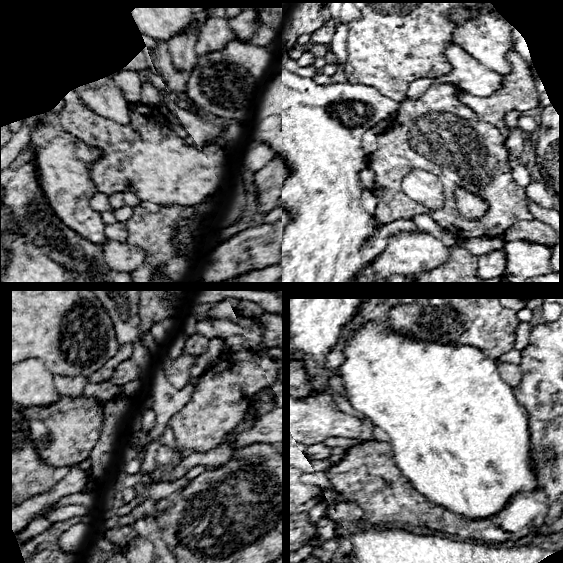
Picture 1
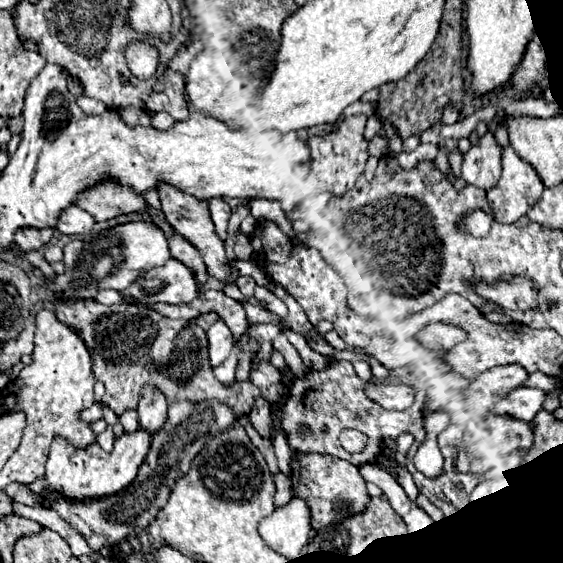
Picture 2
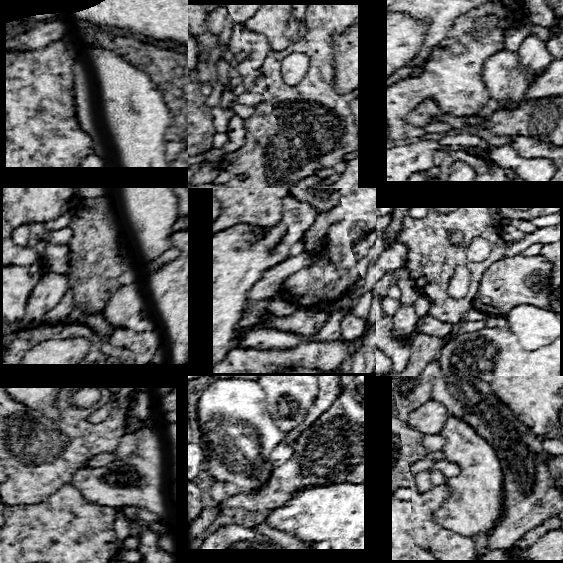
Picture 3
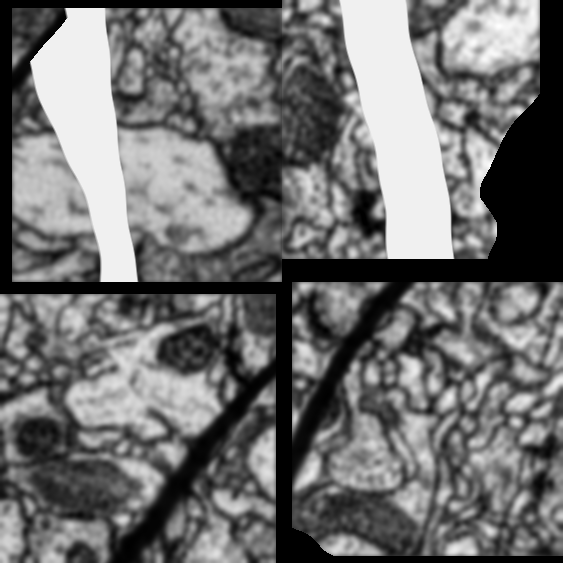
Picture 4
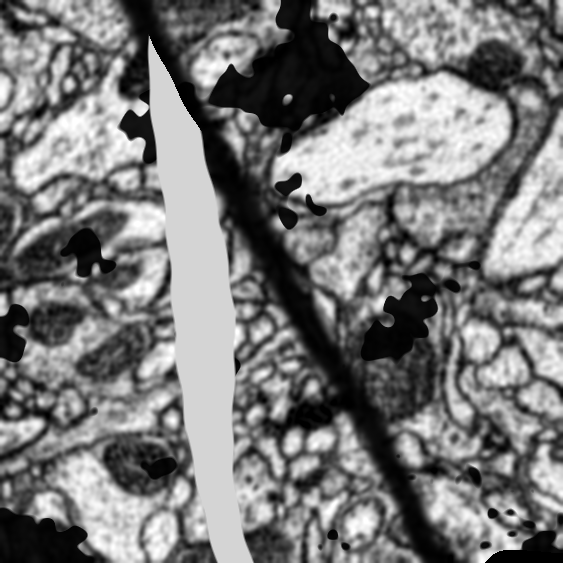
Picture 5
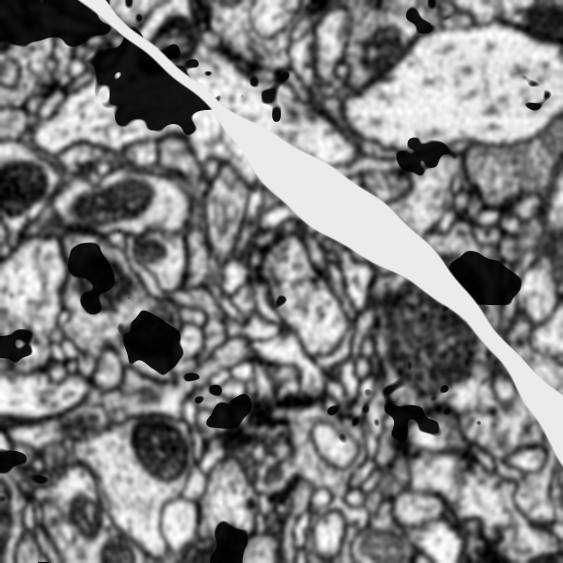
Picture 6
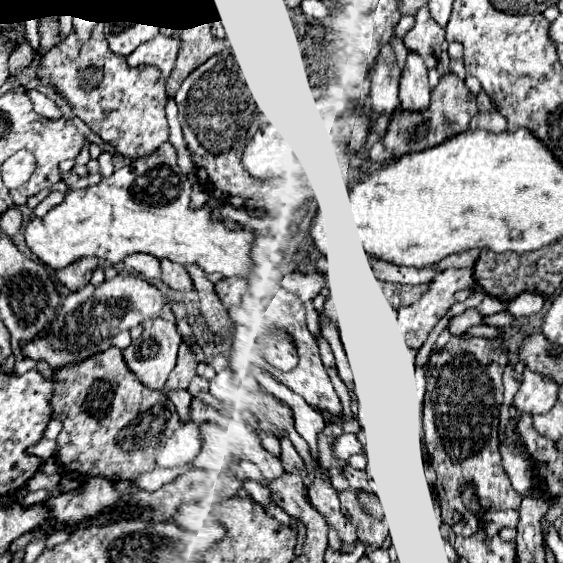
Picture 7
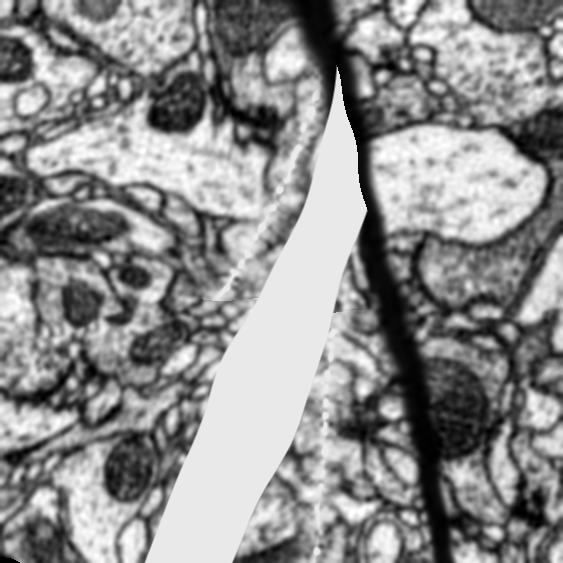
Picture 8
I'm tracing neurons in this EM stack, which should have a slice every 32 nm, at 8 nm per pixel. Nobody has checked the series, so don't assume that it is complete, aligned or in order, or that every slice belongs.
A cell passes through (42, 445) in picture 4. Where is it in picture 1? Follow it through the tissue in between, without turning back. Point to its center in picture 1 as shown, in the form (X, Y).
(238, 82)

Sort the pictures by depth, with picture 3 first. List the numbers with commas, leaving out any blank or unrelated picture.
3, 2, 1, 6, 5, 8, 7, 4

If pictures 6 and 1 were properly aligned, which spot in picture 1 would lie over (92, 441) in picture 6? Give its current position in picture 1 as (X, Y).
(39, 253)

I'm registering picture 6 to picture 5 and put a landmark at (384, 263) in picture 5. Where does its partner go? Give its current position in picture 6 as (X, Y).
(454, 214)

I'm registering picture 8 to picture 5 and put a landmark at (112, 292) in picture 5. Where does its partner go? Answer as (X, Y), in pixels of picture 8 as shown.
(132, 288)

